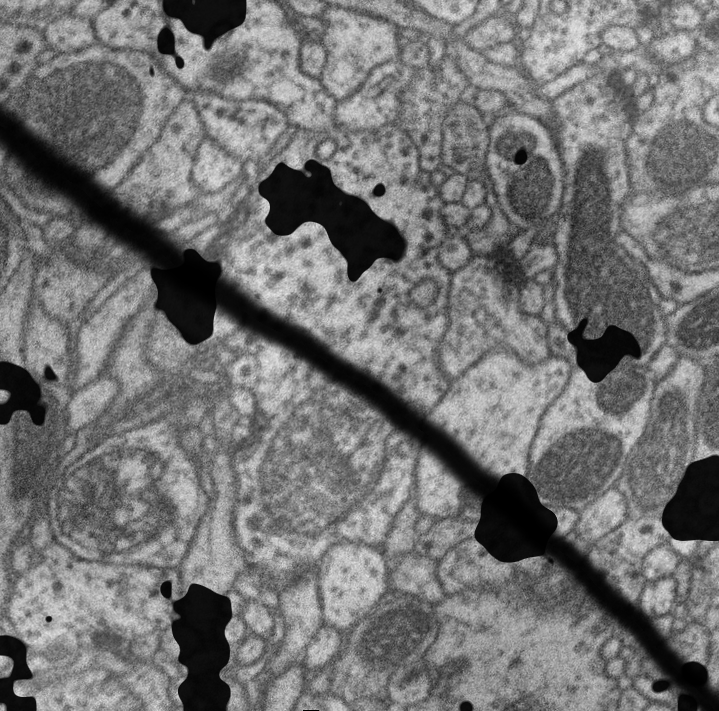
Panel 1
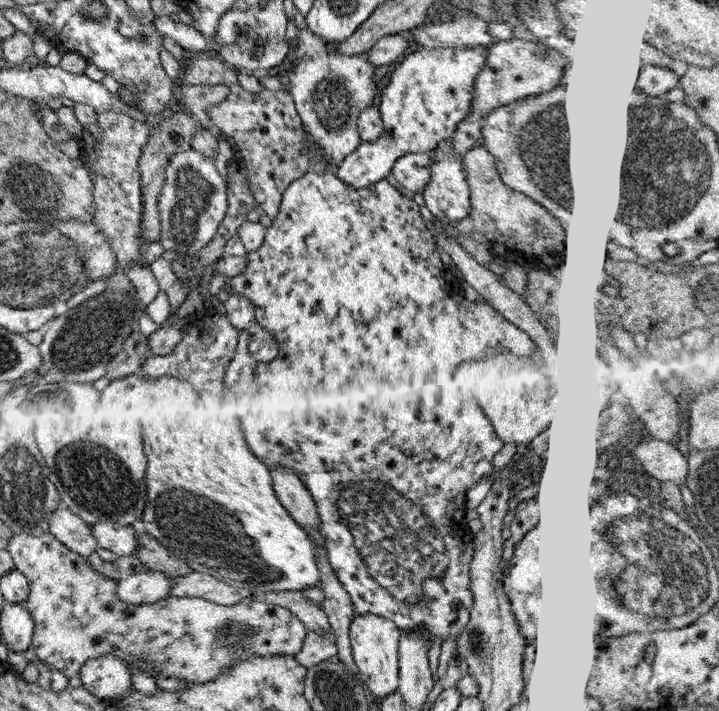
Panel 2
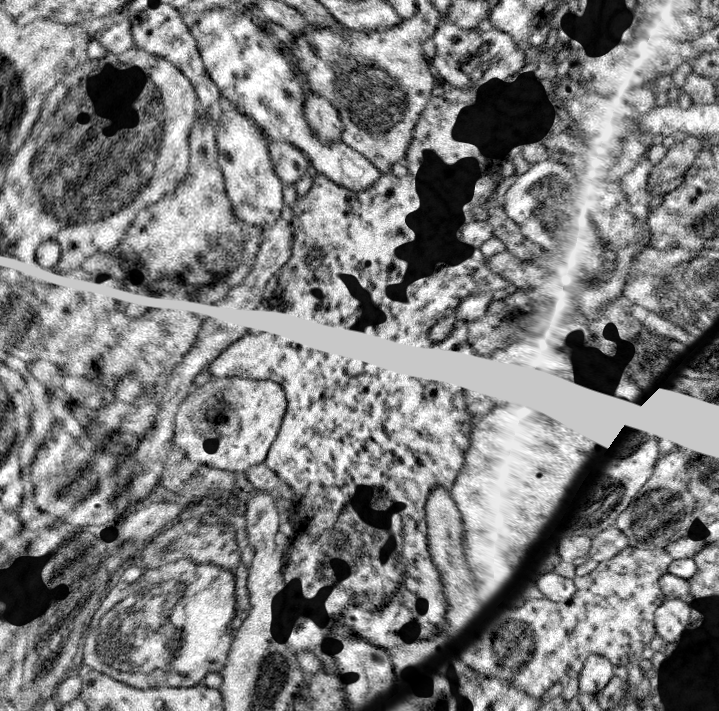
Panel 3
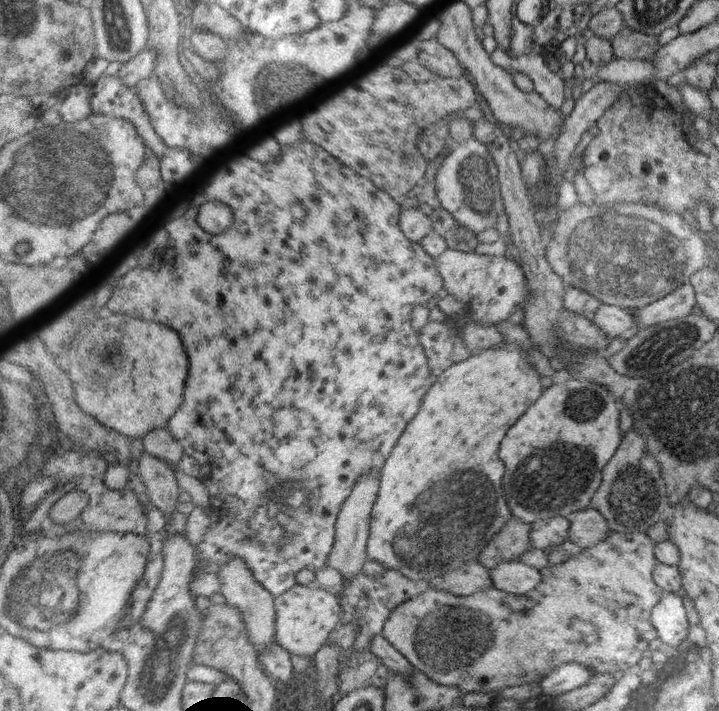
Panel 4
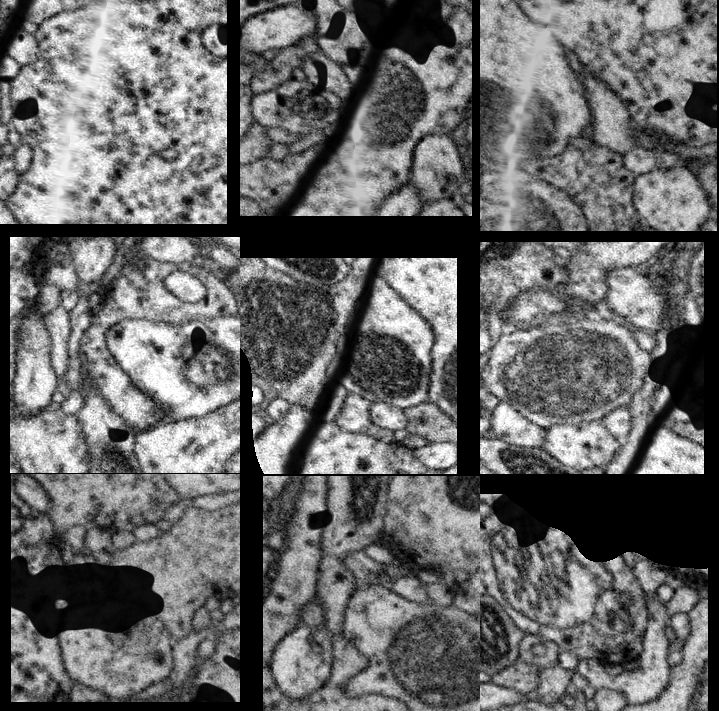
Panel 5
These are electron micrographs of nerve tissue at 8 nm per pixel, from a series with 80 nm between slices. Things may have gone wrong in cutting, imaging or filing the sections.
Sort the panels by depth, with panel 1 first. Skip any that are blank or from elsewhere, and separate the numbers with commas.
1, 2, 3, 4, 5

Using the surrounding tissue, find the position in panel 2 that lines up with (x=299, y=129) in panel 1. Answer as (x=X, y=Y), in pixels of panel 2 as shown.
(x=377, y=178)

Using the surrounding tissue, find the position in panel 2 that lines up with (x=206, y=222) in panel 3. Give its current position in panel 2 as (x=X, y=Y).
(x=492, y=213)

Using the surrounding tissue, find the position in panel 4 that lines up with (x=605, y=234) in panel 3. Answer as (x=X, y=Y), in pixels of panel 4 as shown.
(x=534, y=199)

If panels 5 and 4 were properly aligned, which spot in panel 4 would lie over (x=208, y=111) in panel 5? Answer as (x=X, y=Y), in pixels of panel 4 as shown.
(x=247, y=304)

